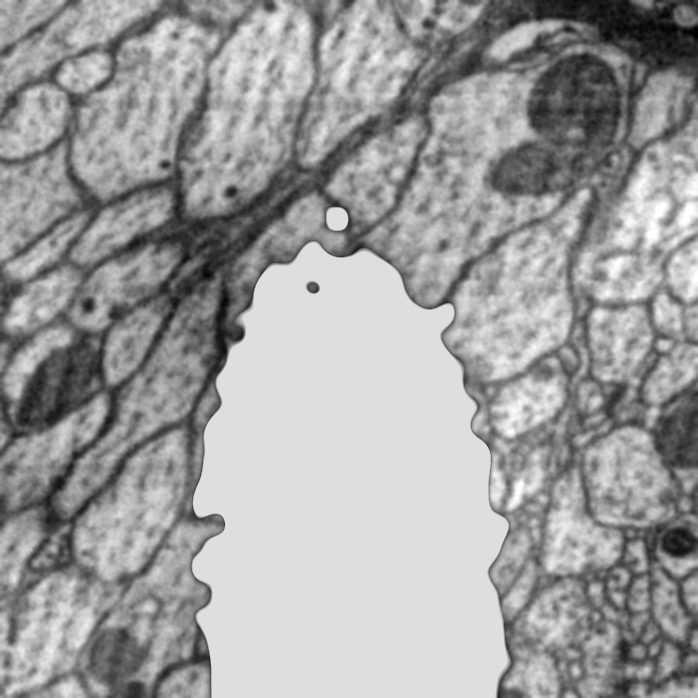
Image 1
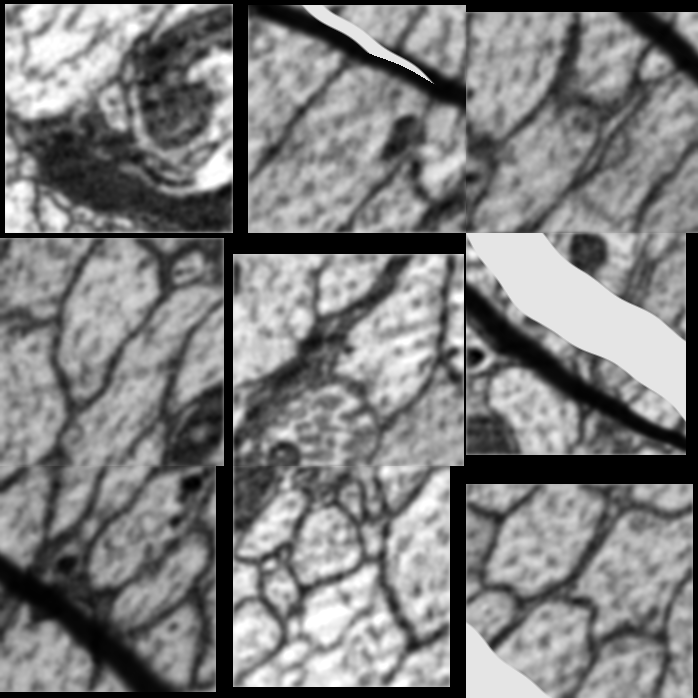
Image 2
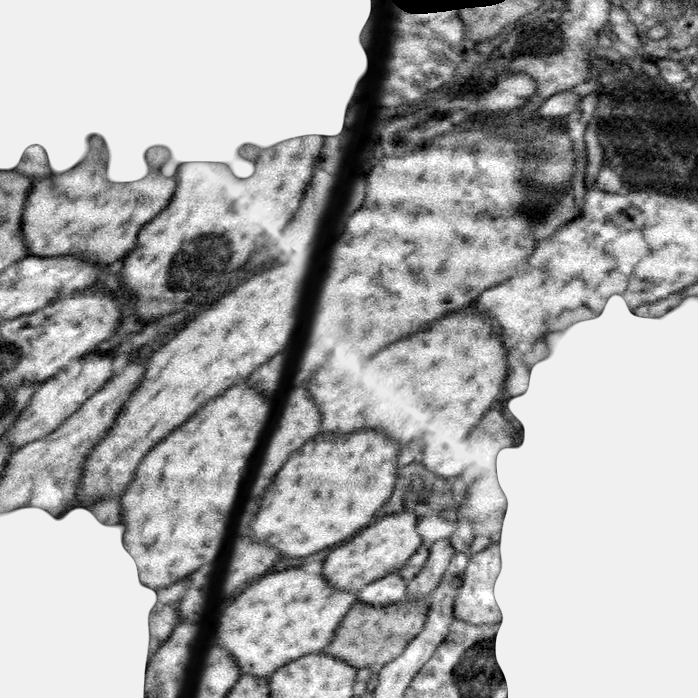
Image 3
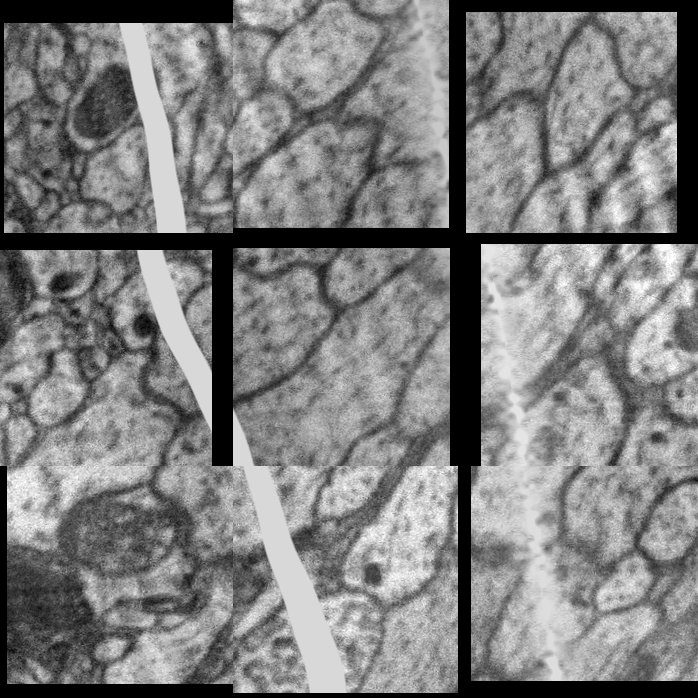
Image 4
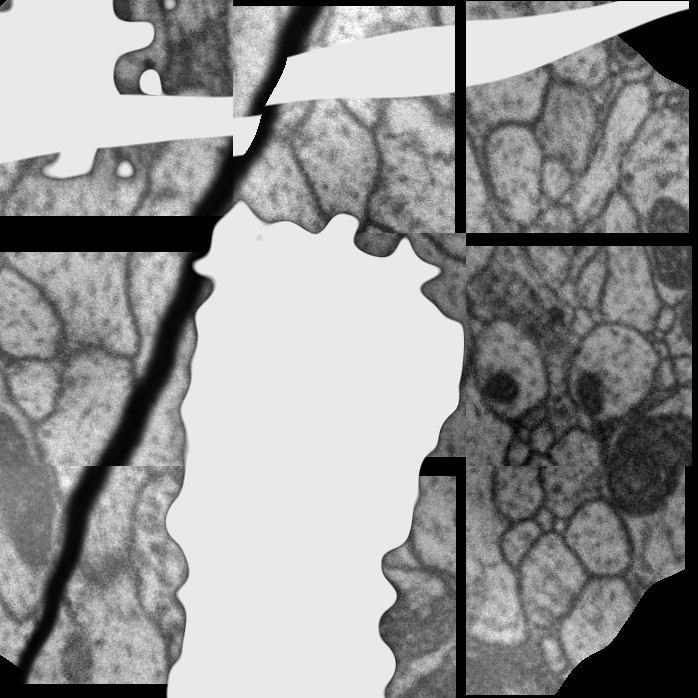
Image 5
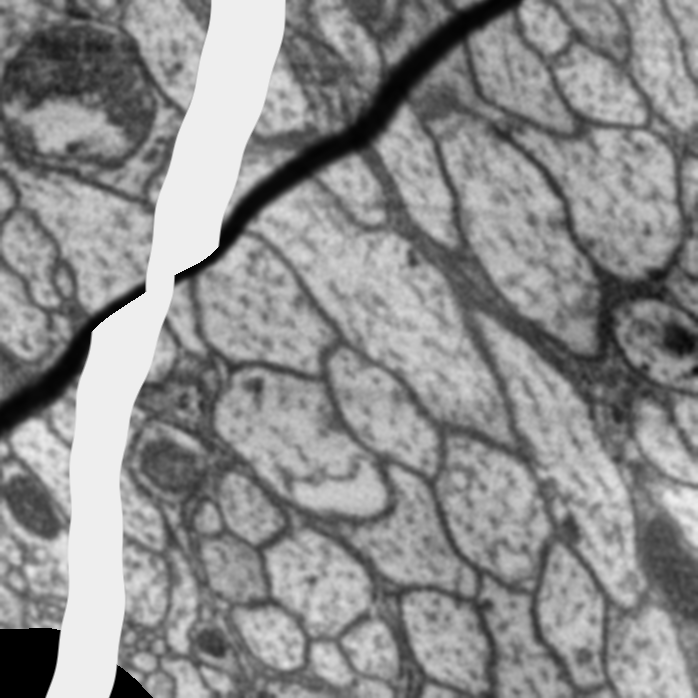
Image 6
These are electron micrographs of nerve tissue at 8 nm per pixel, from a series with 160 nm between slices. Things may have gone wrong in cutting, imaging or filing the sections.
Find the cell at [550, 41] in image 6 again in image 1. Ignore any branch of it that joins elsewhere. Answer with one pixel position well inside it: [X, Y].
[77, 75]

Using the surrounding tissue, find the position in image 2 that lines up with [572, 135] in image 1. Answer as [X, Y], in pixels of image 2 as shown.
[173, 77]

